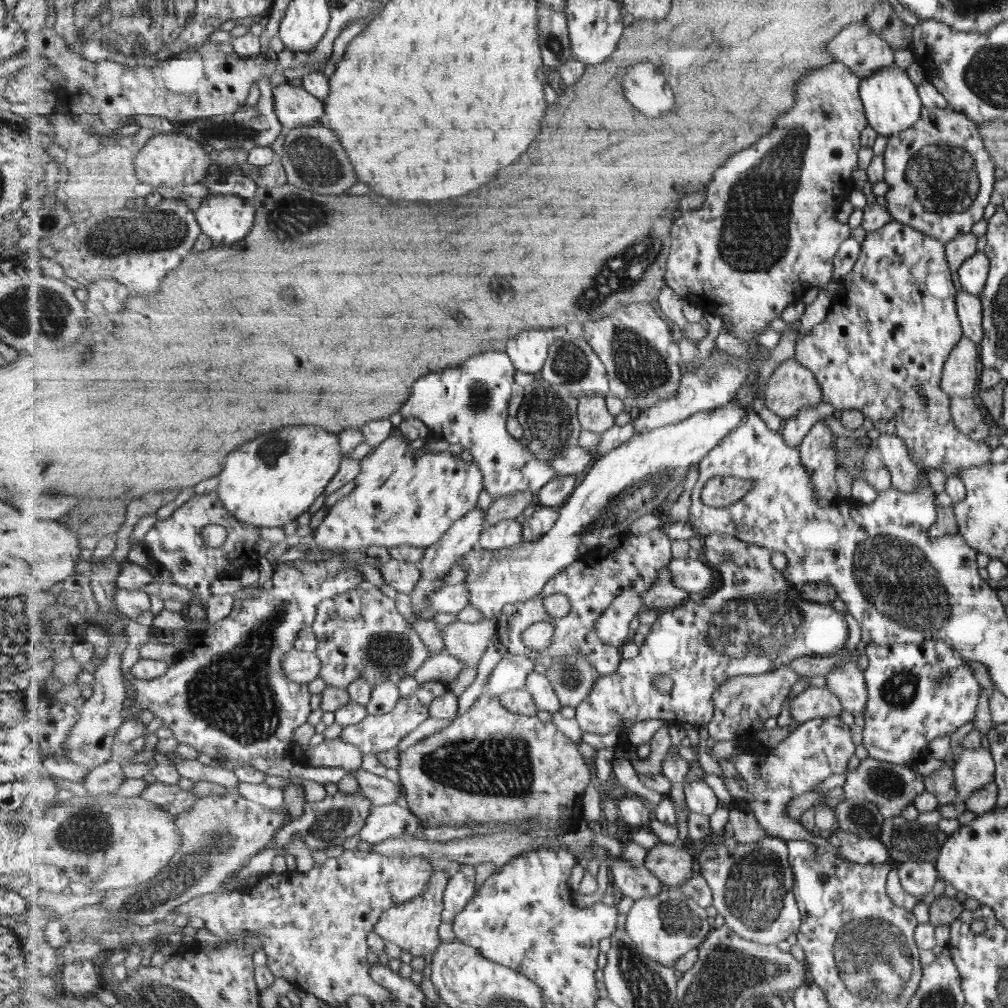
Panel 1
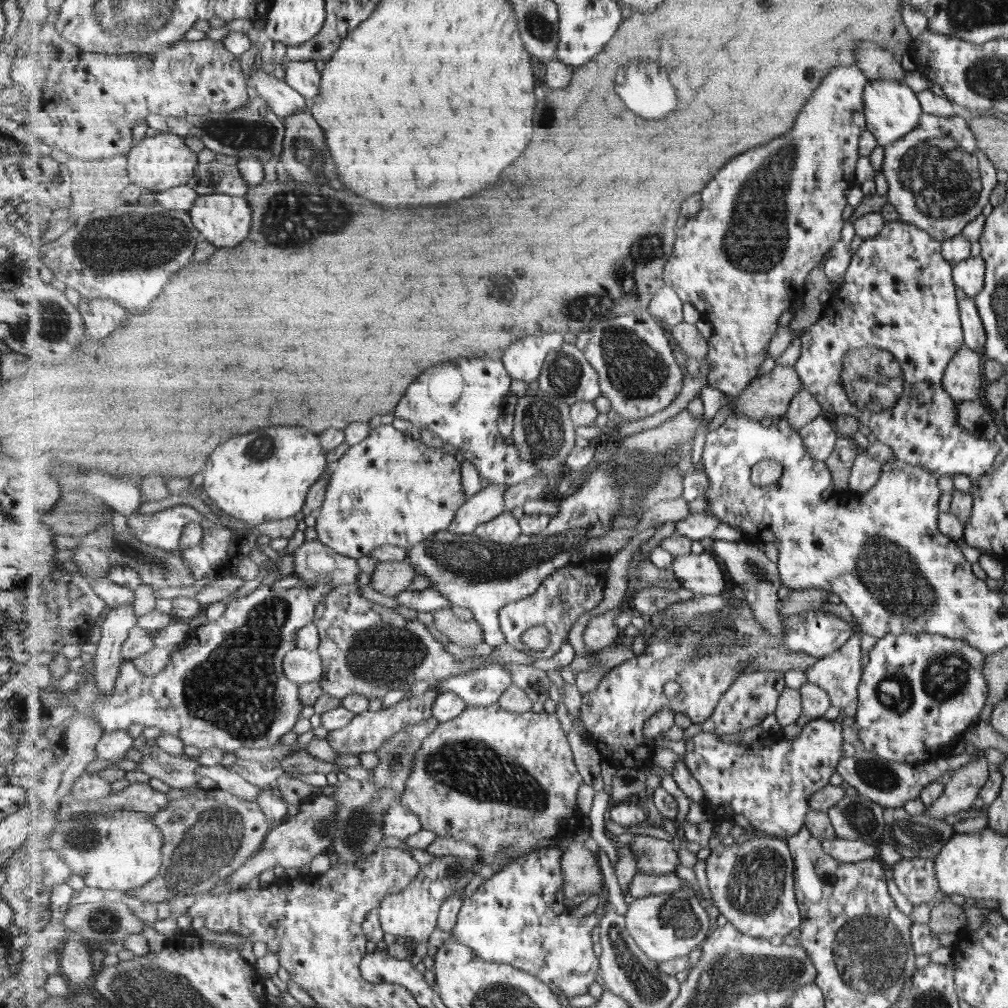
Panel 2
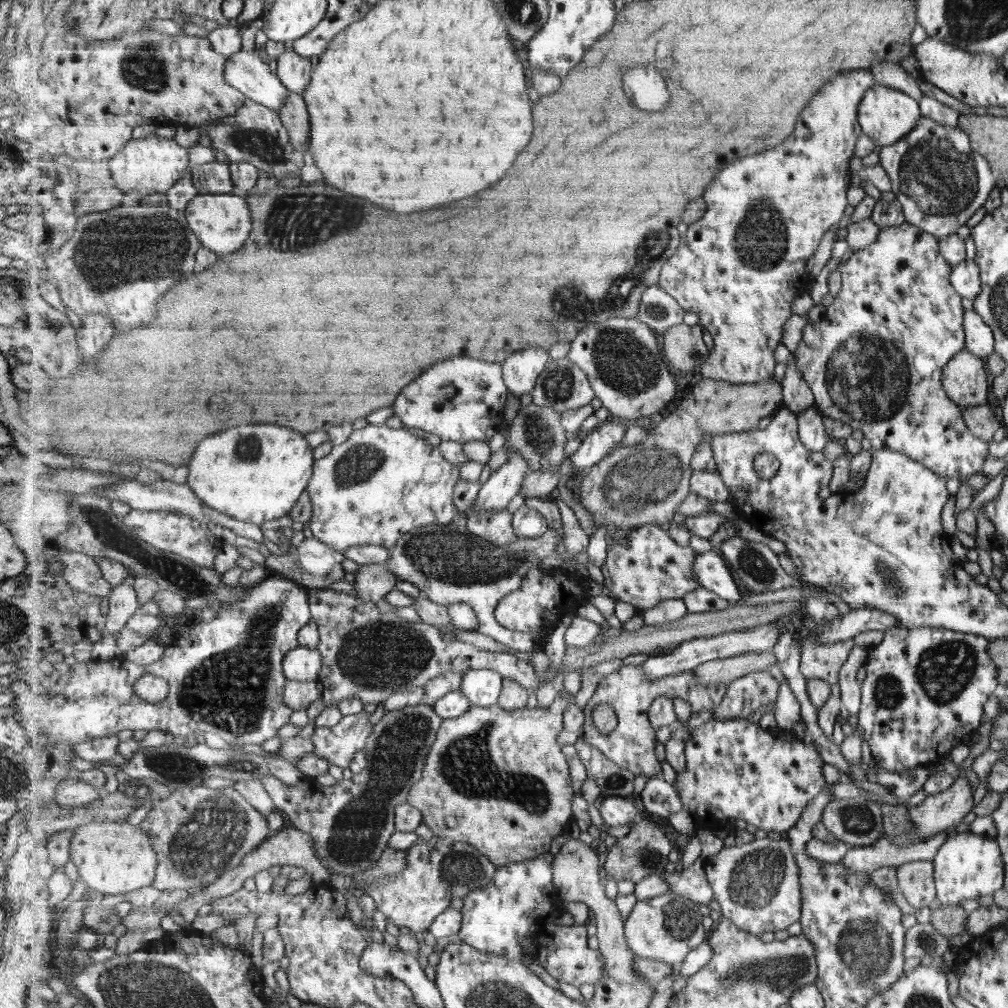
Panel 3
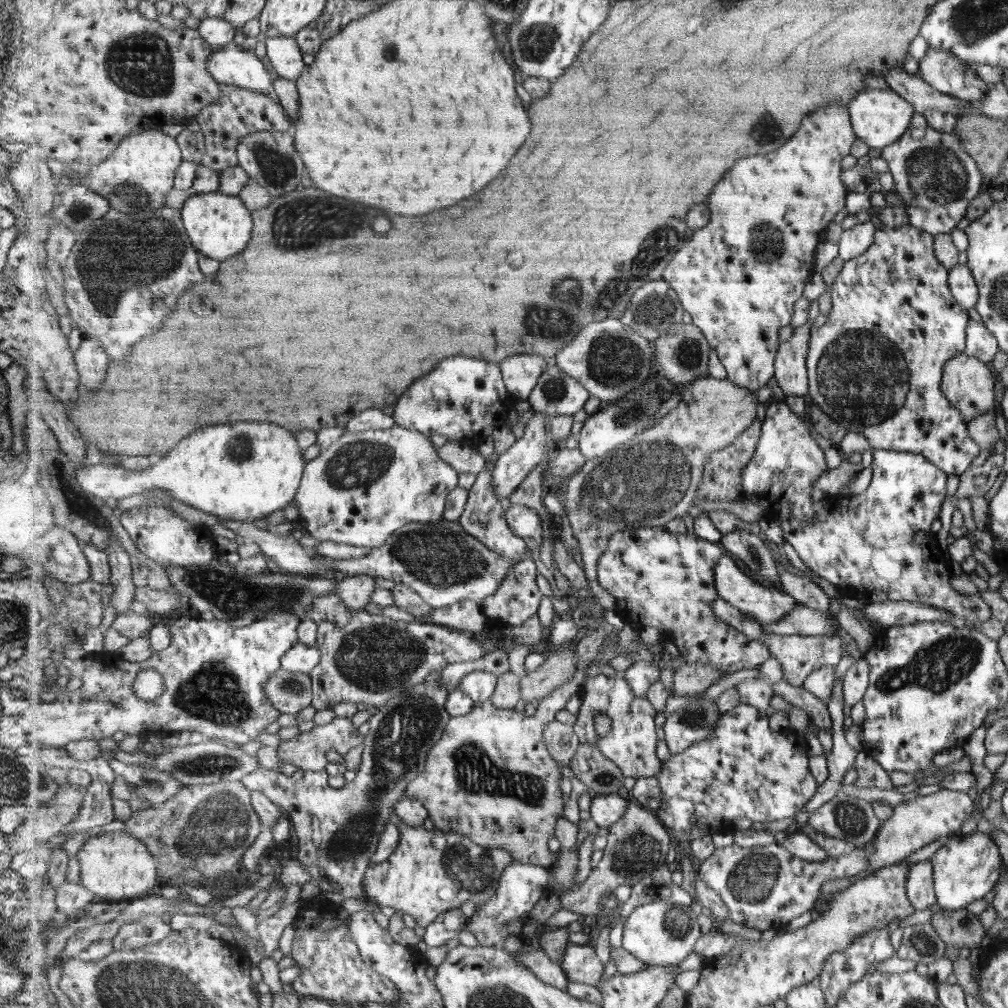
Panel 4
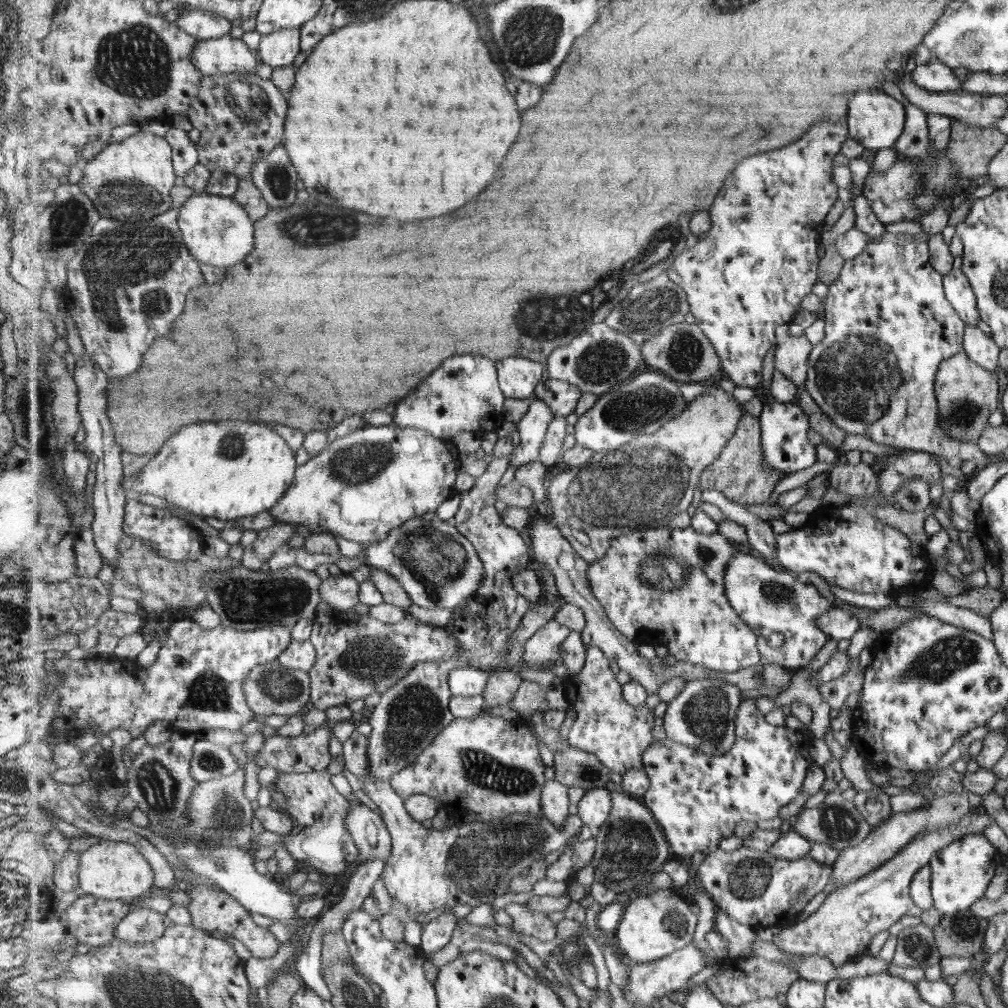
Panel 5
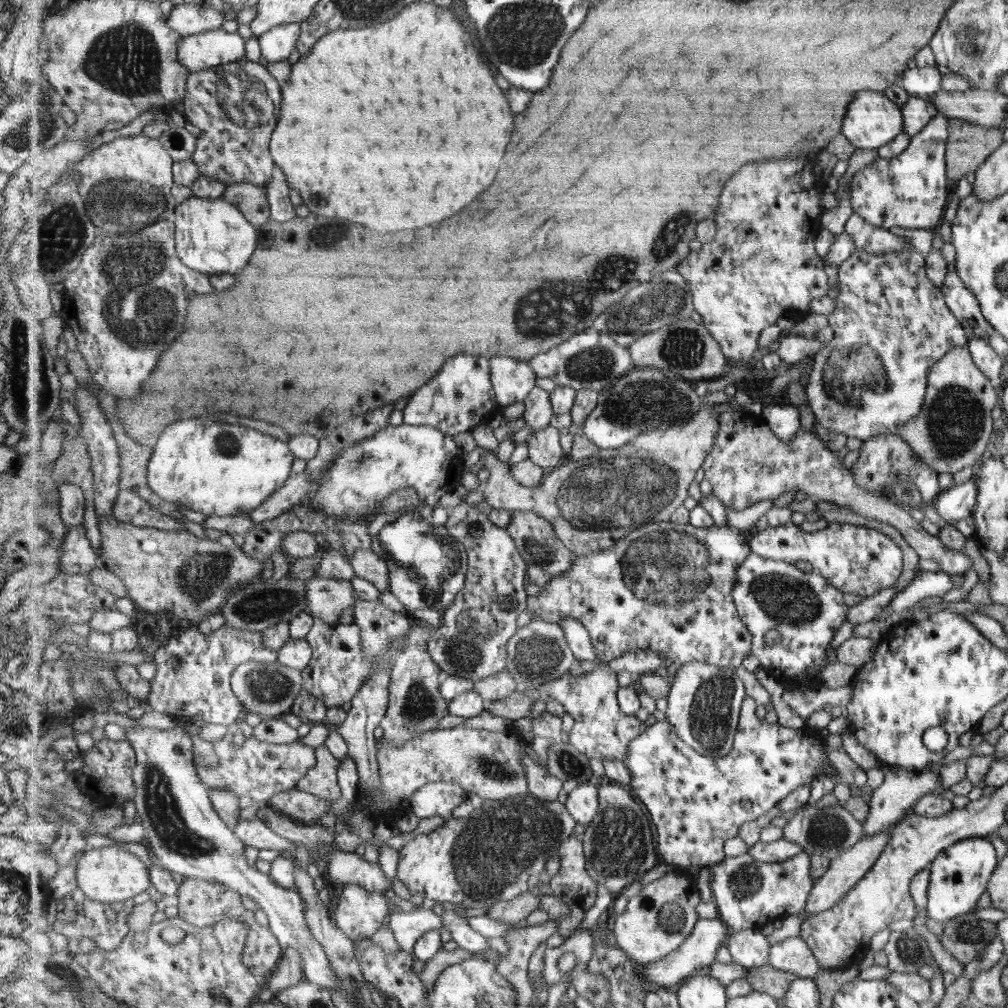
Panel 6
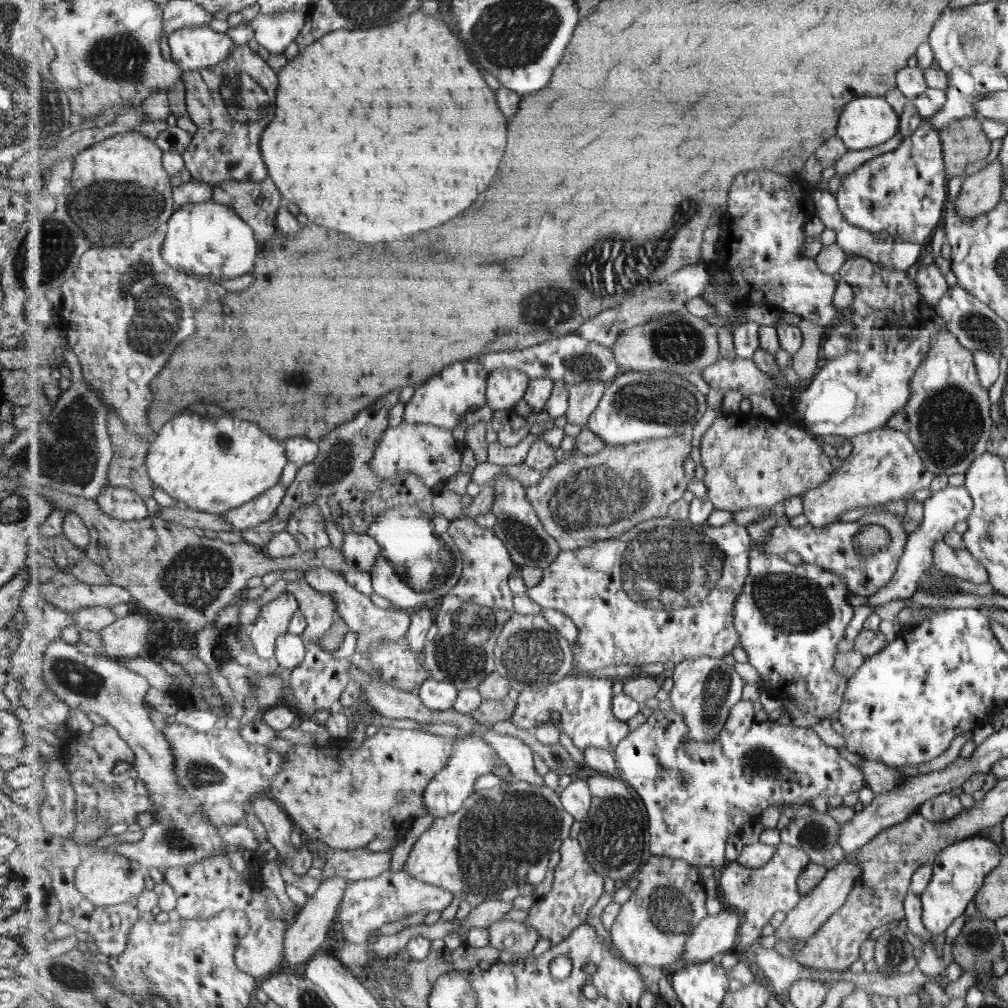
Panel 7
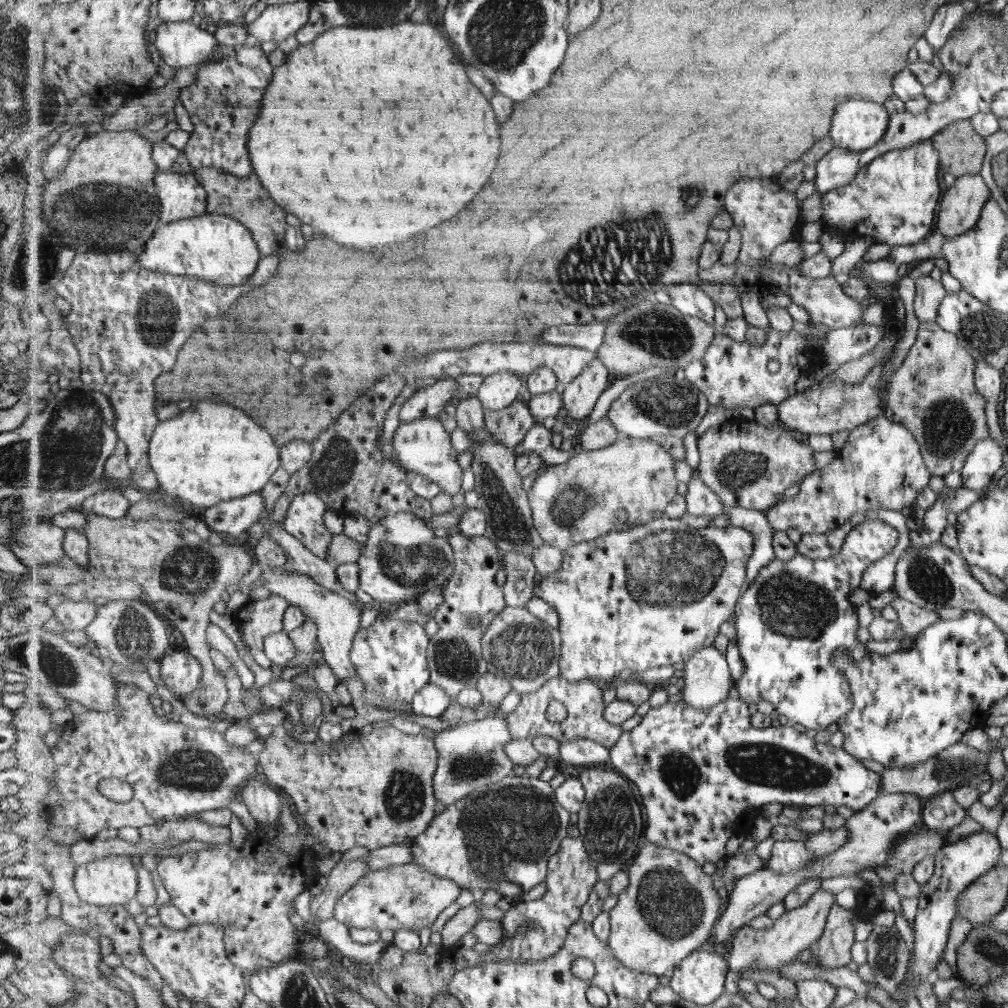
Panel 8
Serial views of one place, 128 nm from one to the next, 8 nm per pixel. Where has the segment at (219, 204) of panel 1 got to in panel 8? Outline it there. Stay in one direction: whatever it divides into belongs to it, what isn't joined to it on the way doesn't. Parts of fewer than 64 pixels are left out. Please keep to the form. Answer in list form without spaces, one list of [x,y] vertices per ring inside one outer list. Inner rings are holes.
[[[207,212],[157,228],[142,254],[139,253],[137,263],[151,272],[189,276],[217,286],[241,286],[255,276],[262,258],[252,229],[229,216]]]

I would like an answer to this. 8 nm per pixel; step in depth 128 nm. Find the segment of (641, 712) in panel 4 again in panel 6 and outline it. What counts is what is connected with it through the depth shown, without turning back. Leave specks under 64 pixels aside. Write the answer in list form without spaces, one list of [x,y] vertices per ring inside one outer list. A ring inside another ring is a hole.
[[[565,616],[565,620],[559,621],[565,630],[568,644],[574,656],[579,660],[591,661],[596,665],[591,672],[583,676],[567,675],[549,684],[540,684],[537,690],[527,689],[523,696],[534,702],[538,699],[546,700],[547,697],[555,697],[564,707],[564,710],[574,718],[574,725],[570,731],[568,741],[572,743],[579,752],[587,757],[603,761],[625,761],[629,752],[629,744],[637,736],[641,736],[645,730],[643,721],[635,715],[628,715],[622,712],[618,693],[620,692],[617,674],[610,664],[600,658],[598,651],[593,645],[591,634],[575,618]]]

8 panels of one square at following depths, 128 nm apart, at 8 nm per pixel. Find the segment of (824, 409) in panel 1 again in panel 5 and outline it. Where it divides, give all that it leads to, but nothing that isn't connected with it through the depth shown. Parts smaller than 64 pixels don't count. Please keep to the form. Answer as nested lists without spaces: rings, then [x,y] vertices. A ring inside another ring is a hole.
[[[804,335],[787,336],[774,350],[775,368],[785,374],[799,389],[807,382],[808,362],[813,342]]]

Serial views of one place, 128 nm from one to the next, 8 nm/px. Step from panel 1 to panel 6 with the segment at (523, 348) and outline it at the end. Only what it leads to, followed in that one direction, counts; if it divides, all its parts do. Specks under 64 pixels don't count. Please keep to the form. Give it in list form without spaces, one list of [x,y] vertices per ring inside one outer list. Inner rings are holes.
[[[493,357],[492,381],[501,406],[524,402],[537,386],[537,371],[528,361],[511,357]]]

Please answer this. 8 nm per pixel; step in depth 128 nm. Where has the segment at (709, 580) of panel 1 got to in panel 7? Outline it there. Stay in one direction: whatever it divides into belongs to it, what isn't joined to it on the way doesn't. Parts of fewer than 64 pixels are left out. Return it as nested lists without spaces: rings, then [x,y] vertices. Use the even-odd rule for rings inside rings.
[[[752,551],[750,555],[750,573],[747,577],[744,590],[736,602],[736,628],[741,636],[741,647],[747,653],[748,663],[756,669],[762,678],[760,689],[775,693],[781,699],[784,699],[784,696],[795,698],[796,704],[798,704],[798,708],[801,708],[802,713],[816,715],[821,721],[824,717],[829,718],[833,712],[840,711],[841,706],[844,704],[845,692],[848,691],[849,678],[843,677],[836,672],[836,656],[839,656],[839,653],[835,651],[837,651],[837,644],[844,639],[845,630],[847,630],[849,622],[853,620],[853,606],[847,602],[847,596],[850,593],[849,584],[845,584],[845,580],[841,576],[837,576],[835,572],[831,572],[827,568],[821,568],[821,566],[804,561],[802,564],[793,565],[779,555],[768,555],[767,553]]]

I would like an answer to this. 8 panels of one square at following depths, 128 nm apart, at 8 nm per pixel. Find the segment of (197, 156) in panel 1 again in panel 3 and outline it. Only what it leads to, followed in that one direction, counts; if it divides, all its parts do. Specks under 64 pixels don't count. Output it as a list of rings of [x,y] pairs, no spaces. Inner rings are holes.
[[[149,135],[143,139],[131,140],[126,148],[120,153],[117,154],[109,162],[109,171],[111,171],[111,178],[115,181],[115,187],[123,189],[128,203],[135,205],[142,204],[143,196],[147,194],[156,193],[166,193],[171,189],[175,184],[187,176],[187,172],[191,170],[192,164],[189,160],[189,150],[179,146],[178,139],[167,140],[167,138],[162,138],[156,135]]]

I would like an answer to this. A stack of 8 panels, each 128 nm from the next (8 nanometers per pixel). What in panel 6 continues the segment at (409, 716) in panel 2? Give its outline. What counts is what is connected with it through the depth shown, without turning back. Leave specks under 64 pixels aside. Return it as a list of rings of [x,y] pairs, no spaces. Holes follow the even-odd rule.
[[[231,735],[221,740],[213,740],[213,747],[219,753],[221,765],[219,769],[210,767],[198,768],[200,778],[211,787],[225,787],[239,796],[249,796],[251,800],[259,800],[268,805],[270,798],[280,792],[291,790],[299,779],[305,777],[307,770],[315,766],[315,748],[303,742],[289,744],[271,744],[255,738],[247,738],[242,746],[233,745]]]

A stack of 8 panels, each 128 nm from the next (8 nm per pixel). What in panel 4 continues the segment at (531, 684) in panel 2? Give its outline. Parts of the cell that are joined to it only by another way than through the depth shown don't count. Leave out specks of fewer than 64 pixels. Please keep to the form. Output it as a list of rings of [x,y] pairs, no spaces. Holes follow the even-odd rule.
[[[335,592],[315,597],[306,616],[318,625],[316,647],[322,653],[321,663],[310,675],[314,693],[312,706],[318,712],[331,710],[343,702],[383,706],[398,695],[423,685],[435,671],[441,672],[456,663],[477,662],[488,656],[487,650],[481,648],[477,641],[471,640],[469,633],[444,625],[434,625],[429,621],[408,621],[407,624],[401,624],[390,616],[369,614],[365,609],[353,610]]]

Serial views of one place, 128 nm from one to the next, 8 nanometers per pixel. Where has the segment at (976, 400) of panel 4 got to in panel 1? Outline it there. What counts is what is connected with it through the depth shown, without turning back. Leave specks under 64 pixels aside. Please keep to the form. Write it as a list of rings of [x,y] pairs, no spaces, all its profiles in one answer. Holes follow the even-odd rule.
[[[961,338],[945,359],[940,388],[948,396],[969,397],[977,378],[977,348],[973,341]]]

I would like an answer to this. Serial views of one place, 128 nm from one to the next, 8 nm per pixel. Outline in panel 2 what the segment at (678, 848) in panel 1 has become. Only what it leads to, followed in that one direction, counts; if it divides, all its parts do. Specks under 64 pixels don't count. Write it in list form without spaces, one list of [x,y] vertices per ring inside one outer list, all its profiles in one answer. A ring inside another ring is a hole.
[[[633,836],[631,851],[637,857],[637,871],[650,875],[671,874],[681,866],[679,852],[675,850],[673,841],[649,836]]]

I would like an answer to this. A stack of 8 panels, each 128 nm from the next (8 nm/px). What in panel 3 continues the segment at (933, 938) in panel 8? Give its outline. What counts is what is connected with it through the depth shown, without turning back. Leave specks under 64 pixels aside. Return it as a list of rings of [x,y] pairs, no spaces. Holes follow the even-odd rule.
[[[950,833],[932,858],[932,877],[936,902],[940,906],[957,905],[961,900],[987,896],[1004,886],[1004,859],[993,838],[973,833]]]

